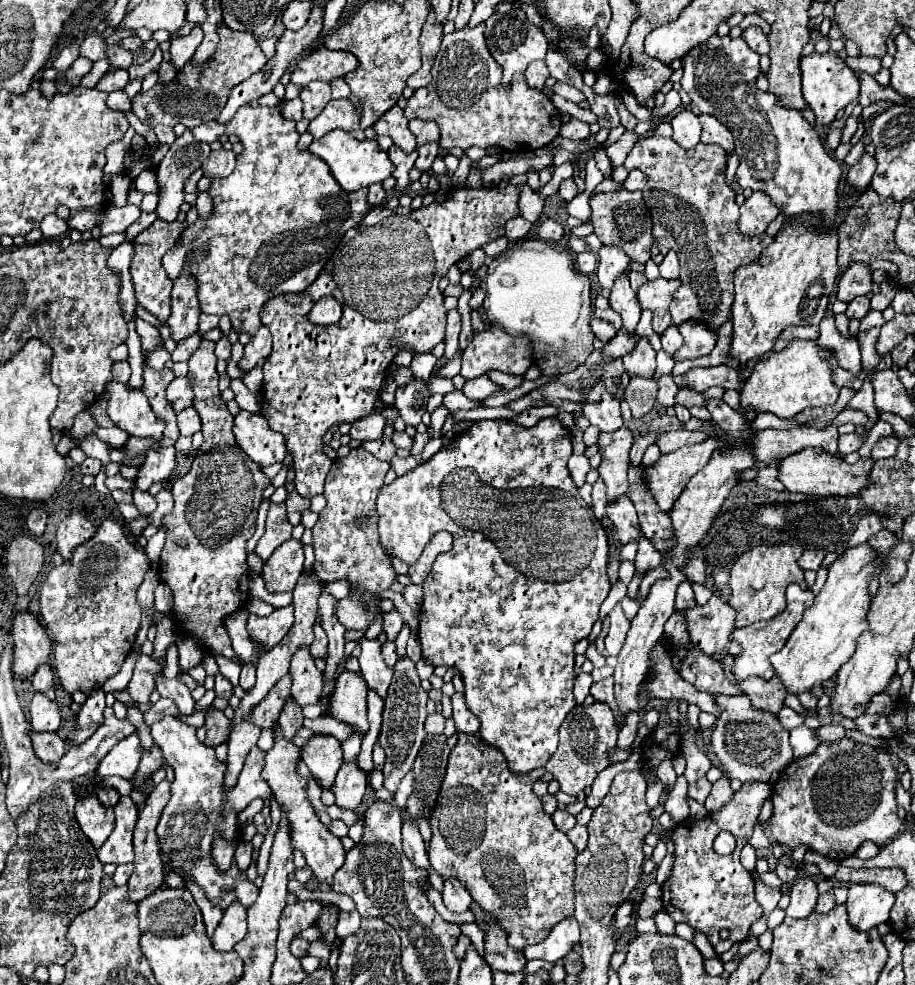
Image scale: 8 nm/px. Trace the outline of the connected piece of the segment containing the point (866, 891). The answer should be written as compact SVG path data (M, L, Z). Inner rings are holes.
M850 885L848 887L848 919L858 931L868 931L890 919L896 897L882 885Z

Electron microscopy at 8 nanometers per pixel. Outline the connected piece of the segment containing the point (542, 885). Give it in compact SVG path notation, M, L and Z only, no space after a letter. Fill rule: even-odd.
M456 733L458 743L450 753L444 785L438 803L432 811L432 843L428 857L432 867L442 879L456 877L472 895L476 903L496 913L496 919L508 929L508 943L516 949L540 943L548 937L552 927L564 917L574 913L574 859L576 849L552 823L552 817L542 809L542 797L534 795L532 785L546 771L536 769L530 773L512 773L506 757L484 745L478 735Z

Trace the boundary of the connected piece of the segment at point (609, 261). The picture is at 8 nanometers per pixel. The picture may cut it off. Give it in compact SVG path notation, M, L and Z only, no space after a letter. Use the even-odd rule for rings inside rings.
M602 247L598 251L598 267L596 267L596 277L600 287L612 289L614 279L620 273L628 273L628 263L630 263L630 257L622 249Z

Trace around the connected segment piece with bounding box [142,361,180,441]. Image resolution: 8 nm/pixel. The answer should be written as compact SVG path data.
M144 361L144 395L150 401L150 407L154 409L154 413L166 421L166 429L164 429L164 437L166 439L178 439L178 425L176 425L176 413L172 409L172 405L166 399L166 387L170 385L170 381L174 379L170 369L162 369L156 371L152 367L146 365Z

